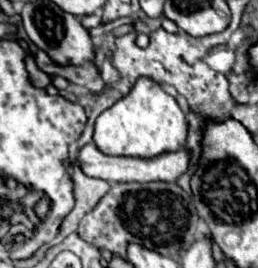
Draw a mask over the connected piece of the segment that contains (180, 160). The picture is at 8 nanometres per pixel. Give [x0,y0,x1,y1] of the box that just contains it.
[78,144,188,182]

